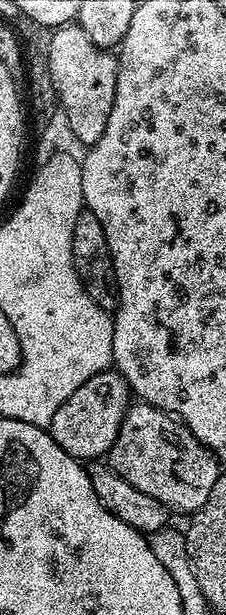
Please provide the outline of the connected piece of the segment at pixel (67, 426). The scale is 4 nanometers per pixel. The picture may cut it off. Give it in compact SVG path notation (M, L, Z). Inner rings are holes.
M116 369L100 371L98 375L91 377L91 381L83 381L83 385L79 385L79 389L75 389L75 393L71 393L67 401L63 401L63 405L55 411L55 417L50 421L47 430L52 435L55 445L63 449L63 453L67 453L73 459L97 461L108 456L109 450L115 445L119 429L123 425L123 417L128 413L130 406L131 392L125 378Z

